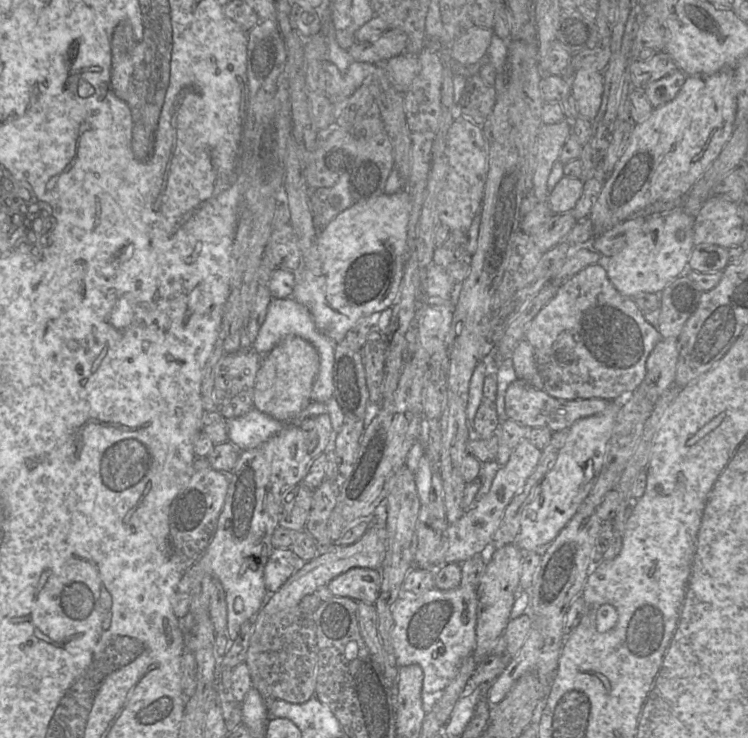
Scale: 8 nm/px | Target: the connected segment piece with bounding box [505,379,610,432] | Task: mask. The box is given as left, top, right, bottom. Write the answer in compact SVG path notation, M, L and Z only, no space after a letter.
M516 379L505 393L506 417L529 428L547 427L552 432L567 431L581 418L602 413L610 401L603 399L573 399L565 400L550 396L543 389L536 389L529 383Z

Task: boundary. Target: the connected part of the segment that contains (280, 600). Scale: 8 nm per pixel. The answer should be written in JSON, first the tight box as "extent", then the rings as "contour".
{"extent":[245,526,386,701],"contour":[[[374,526],[367,529],[364,535],[354,544],[337,545],[331,544],[327,547],[319,548],[319,553],[306,563],[300,563],[293,575],[283,584],[283,586],[273,594],[269,594],[265,603],[253,618],[253,633],[250,638],[250,644],[247,650],[245,663],[247,664],[251,676],[252,687],[257,689],[262,698],[266,701],[275,700],[271,692],[261,678],[257,667],[257,645],[265,627],[270,618],[280,611],[298,606],[301,599],[313,594],[319,587],[327,586],[335,577],[347,572],[353,568],[371,568],[380,569],[386,557],[386,529],[385,526]]]}

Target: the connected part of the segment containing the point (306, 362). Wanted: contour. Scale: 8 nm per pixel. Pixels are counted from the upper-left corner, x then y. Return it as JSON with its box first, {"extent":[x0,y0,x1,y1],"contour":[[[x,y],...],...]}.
{"extent":[253,335,320,422],"contour":[[[297,335],[285,337],[263,357],[255,380],[253,407],[280,422],[290,421],[313,402],[311,396],[315,394],[313,384],[317,379],[319,366],[320,357],[312,343]]]}

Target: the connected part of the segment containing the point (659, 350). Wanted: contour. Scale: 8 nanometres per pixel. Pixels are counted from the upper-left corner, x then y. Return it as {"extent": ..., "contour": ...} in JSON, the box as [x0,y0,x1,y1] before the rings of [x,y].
{"extent":[636,338,678,402],"contour":[[[661,338],[647,359],[646,376],[636,390],[657,402],[675,383],[678,357],[678,339]]]}

